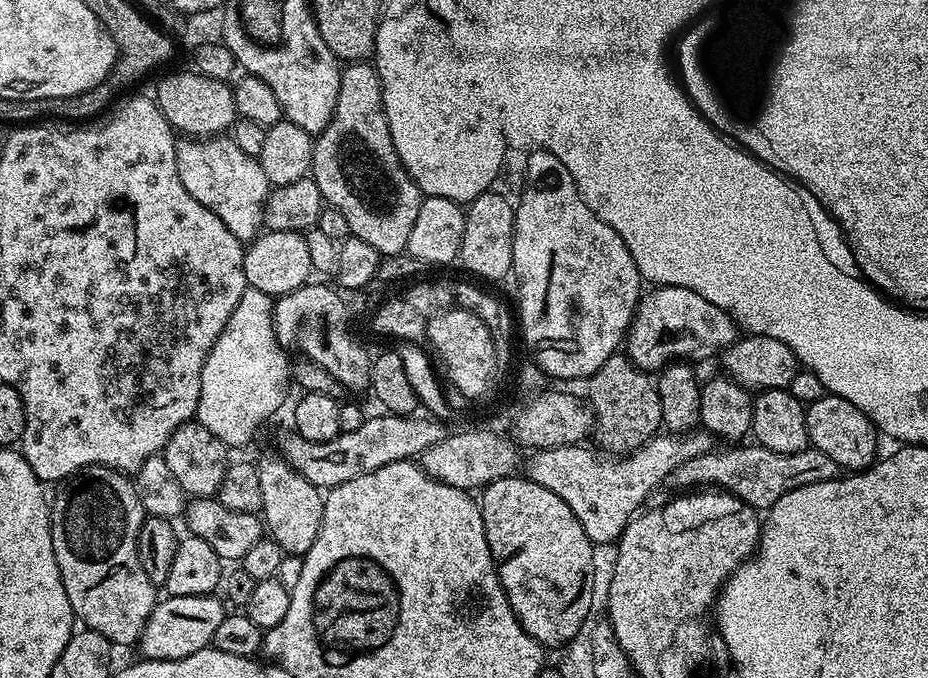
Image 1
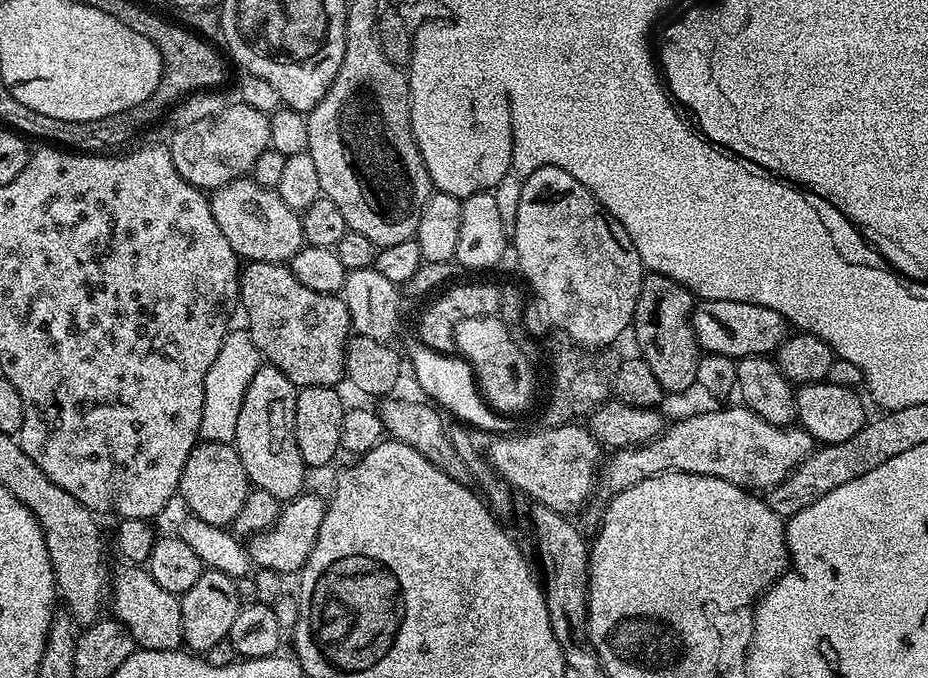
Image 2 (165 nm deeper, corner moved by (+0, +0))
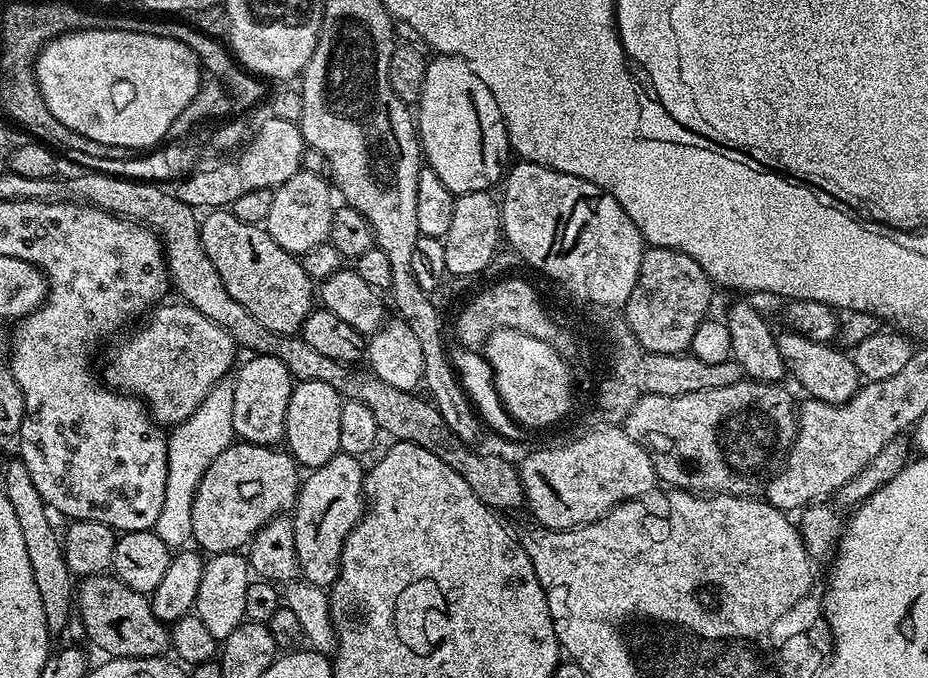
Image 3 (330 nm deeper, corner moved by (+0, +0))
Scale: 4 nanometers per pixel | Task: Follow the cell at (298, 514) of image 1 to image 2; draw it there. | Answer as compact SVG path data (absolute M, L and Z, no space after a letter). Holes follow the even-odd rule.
M261 366L250 378L246 398L242 398L242 410L238 410L238 430L234 447L246 466L249 481L255 487L274 494L281 502L291 502L305 491L302 454L298 454L298 442L294 434L294 410L297 387L282 374L282 370Z

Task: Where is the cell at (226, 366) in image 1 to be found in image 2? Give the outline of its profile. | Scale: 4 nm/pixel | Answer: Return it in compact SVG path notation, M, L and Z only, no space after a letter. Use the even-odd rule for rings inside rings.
M229 330L224 335L222 350L218 350L218 358L214 358L210 370L206 370L200 423L200 434L204 440L216 440L219 444L235 441L238 430L238 410L242 410L242 398L246 398L250 378L254 378L254 374L261 366L260 351L254 346L247 331Z

